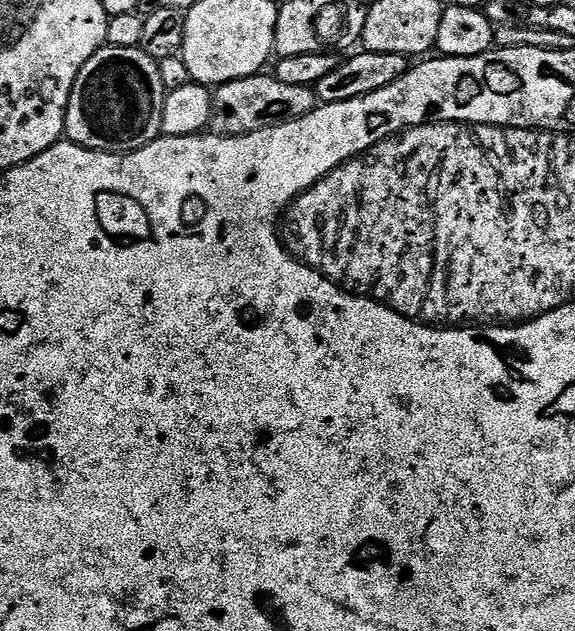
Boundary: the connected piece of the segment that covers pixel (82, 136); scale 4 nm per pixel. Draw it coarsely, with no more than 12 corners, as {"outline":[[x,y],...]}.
{"outline":[[105,46],[72,87],[64,136],[123,154],[160,139],[158,61]]}

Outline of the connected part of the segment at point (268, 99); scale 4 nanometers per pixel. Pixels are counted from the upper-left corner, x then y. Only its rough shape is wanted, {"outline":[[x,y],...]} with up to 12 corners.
{"outline":[[257,74],[215,85],[207,131],[245,136],[318,107],[309,86]]}

